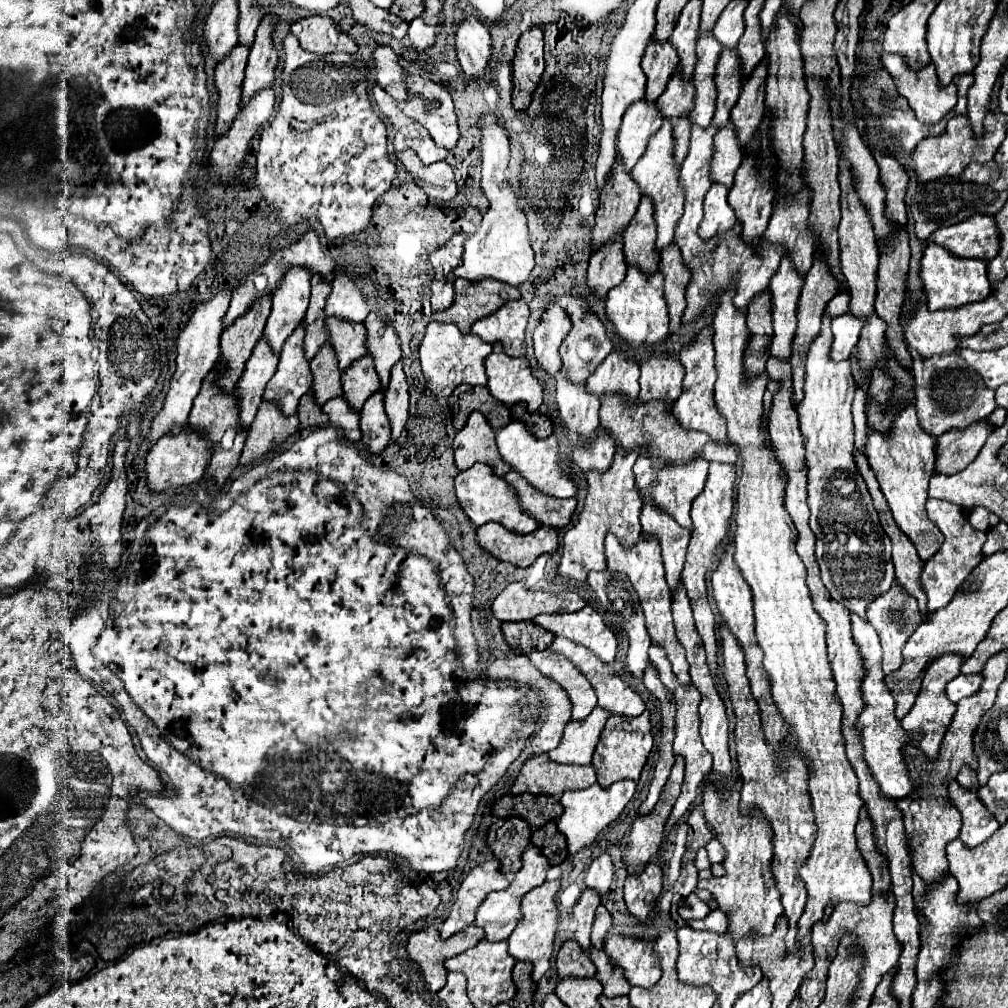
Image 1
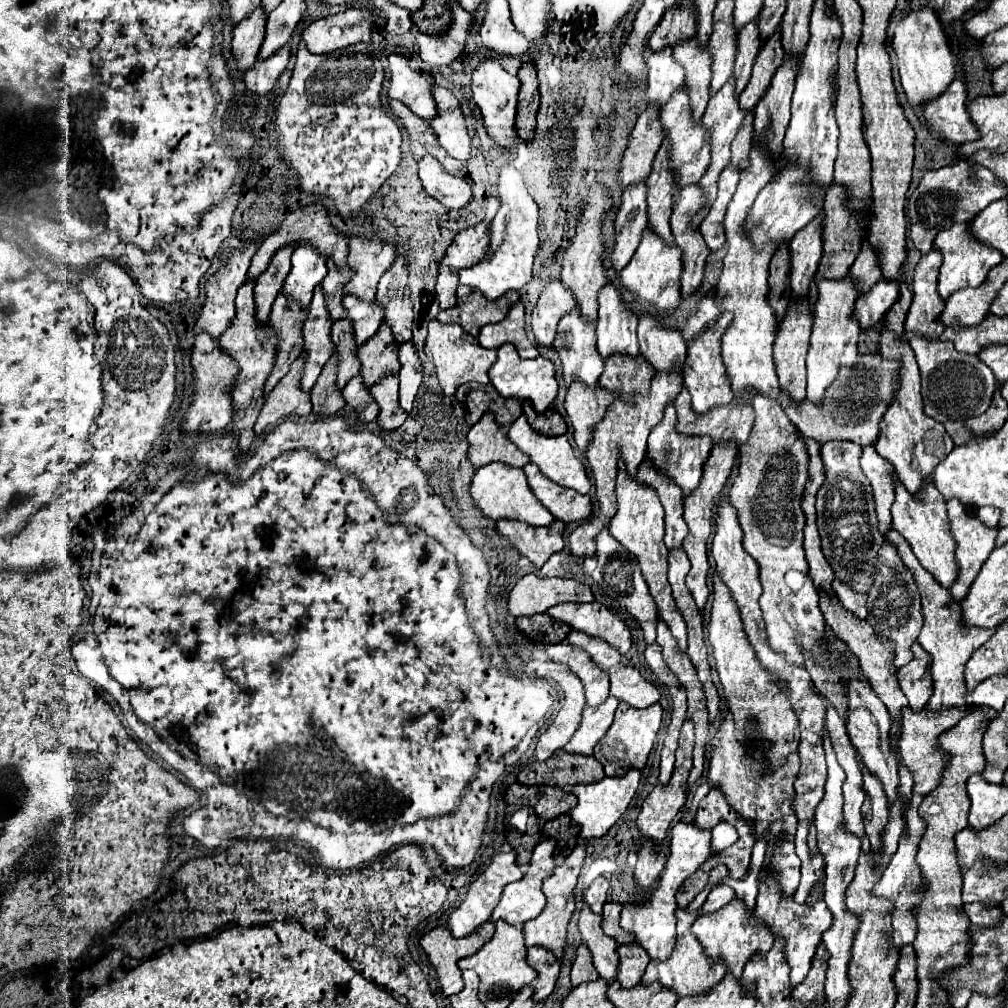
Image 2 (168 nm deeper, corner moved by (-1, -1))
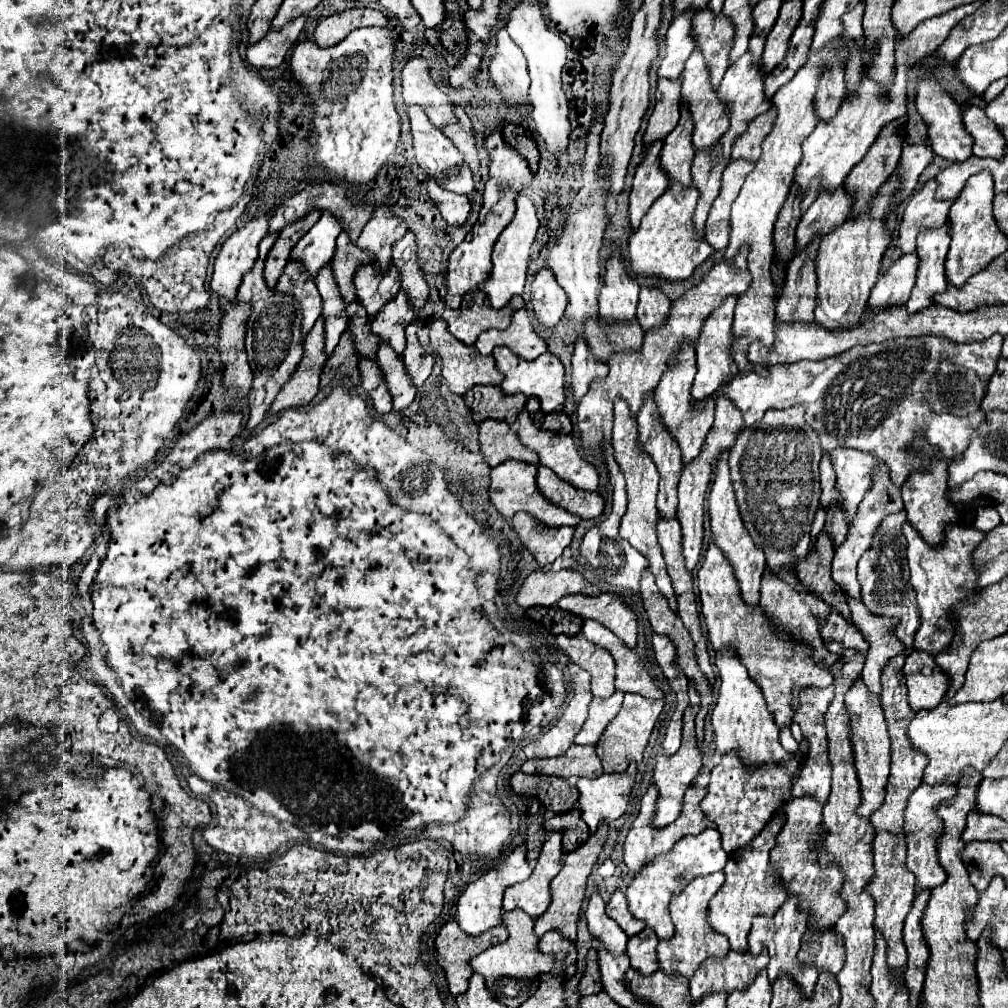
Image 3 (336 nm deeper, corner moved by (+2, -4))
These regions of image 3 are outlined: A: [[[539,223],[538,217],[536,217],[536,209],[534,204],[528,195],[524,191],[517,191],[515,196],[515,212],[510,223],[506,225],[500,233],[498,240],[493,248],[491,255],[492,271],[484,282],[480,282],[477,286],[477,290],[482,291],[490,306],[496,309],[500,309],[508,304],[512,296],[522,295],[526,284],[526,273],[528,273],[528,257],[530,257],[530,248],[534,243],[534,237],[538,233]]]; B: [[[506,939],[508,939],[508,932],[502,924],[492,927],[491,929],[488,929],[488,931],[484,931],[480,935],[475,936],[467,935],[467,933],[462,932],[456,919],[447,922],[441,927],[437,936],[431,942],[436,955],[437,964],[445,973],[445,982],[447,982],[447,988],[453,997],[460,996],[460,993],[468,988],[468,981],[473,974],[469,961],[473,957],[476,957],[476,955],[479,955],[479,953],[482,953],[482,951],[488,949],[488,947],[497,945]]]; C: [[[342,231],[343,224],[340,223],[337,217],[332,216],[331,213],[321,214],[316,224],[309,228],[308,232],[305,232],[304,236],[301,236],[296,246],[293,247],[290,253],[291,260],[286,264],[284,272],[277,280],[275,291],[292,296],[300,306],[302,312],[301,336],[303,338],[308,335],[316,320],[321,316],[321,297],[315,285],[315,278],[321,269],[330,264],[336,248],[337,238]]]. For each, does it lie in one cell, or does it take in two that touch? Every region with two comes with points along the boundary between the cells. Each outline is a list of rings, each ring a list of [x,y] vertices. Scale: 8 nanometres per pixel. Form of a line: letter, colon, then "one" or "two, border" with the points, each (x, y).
A: one
B: one
C: two, border (290, 260), (297, 262), (314, 279)

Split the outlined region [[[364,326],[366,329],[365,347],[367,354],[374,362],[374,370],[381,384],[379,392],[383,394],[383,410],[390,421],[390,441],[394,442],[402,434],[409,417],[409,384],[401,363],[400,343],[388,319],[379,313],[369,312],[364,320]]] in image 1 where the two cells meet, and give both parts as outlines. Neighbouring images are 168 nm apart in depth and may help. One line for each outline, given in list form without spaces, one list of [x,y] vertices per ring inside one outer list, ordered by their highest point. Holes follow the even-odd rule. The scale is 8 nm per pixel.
[[[369,312],[364,326],[367,354],[374,362],[374,370],[381,384],[379,392],[384,394],[389,385],[392,367],[401,362],[400,343],[388,319],[379,313]]]
[[[401,362],[391,369],[388,388],[383,394],[383,410],[390,421],[390,441],[394,442],[402,431],[409,417],[409,384]]]

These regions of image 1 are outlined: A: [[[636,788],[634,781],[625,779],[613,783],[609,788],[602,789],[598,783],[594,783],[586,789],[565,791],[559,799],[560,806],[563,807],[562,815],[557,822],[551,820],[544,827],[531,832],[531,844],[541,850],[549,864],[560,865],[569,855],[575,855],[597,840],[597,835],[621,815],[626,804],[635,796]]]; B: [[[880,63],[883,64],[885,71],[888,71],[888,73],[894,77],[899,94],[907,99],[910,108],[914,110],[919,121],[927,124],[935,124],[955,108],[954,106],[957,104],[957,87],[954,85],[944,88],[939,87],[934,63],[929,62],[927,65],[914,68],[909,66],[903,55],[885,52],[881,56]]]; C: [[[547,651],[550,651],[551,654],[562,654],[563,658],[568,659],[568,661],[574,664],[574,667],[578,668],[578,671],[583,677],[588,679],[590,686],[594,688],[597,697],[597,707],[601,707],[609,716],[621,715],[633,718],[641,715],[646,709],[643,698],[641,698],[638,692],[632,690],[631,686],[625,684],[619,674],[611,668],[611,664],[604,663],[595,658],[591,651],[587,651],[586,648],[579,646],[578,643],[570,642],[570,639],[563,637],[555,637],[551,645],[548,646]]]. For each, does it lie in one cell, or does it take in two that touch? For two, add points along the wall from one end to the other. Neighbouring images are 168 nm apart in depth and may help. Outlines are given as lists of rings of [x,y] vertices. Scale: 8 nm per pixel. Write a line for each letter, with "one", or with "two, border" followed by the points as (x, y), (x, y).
A: two, border (555, 822), (555, 827), (566, 841), (569, 854)
B: one
C: one

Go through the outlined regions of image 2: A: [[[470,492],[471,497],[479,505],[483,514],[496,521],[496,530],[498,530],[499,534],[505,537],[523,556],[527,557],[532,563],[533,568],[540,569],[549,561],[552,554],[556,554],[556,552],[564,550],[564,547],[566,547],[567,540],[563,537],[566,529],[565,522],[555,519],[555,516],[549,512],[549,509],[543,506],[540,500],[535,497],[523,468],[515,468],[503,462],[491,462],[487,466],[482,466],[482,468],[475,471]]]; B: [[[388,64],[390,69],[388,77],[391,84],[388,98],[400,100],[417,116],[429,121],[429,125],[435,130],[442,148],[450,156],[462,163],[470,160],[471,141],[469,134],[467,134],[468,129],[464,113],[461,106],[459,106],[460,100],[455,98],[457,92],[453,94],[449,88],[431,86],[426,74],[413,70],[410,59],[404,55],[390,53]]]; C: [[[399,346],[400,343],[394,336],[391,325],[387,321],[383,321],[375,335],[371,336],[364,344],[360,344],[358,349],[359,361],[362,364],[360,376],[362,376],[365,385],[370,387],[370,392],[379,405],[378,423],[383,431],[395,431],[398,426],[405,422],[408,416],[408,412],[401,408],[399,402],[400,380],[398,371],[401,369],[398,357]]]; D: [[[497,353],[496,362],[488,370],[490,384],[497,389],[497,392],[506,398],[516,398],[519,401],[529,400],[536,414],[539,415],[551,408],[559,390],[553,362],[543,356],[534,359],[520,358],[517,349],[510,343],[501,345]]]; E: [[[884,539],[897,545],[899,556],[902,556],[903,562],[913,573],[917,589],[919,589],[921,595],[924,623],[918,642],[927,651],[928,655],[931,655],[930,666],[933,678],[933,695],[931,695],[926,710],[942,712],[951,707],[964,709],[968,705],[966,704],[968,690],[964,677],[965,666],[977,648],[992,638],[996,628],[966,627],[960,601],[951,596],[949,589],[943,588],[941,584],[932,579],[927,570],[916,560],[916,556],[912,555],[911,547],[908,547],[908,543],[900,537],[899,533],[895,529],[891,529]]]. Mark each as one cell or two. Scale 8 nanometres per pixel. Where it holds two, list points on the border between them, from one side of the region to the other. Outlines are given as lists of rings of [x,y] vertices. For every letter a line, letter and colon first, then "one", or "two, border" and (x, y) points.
A: two, border (555, 520), (543, 526), (534, 526), (518, 519), (506, 517), (501, 517), (496, 521)
B: two, border (432, 86), (431, 91), (438, 111), (435, 117), (428, 120)
C: two, border (397, 373), (392, 371), (383, 375), (370, 387)
D: one
E: one

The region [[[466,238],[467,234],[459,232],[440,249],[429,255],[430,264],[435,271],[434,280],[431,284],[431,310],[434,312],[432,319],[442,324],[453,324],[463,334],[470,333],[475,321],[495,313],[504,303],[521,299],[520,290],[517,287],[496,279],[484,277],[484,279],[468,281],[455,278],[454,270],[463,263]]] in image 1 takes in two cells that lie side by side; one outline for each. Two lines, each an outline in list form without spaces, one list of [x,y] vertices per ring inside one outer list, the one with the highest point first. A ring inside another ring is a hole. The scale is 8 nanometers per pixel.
[[[467,234],[454,235],[440,249],[429,255],[435,275],[431,286],[431,310],[435,312],[449,309],[455,296],[454,270],[461,266],[464,256],[464,242]]]
[[[486,277],[475,281],[455,278],[454,290],[452,306],[435,312],[432,319],[453,324],[463,334],[470,333],[475,321],[495,313],[504,303],[521,299],[517,287]]]

